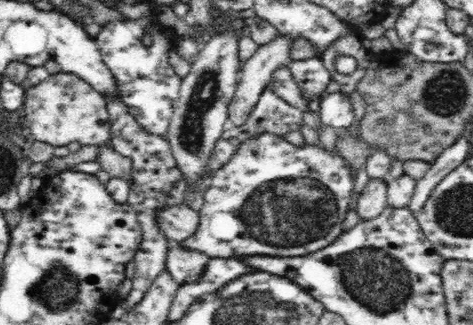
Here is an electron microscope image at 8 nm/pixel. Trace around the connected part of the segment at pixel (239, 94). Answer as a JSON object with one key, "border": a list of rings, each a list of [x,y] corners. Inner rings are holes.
{"border":[[[281,34],[274,39],[274,41],[258,46],[258,49],[252,54],[250,59],[247,59],[241,67],[239,82],[236,86],[234,97],[230,100],[228,110],[228,124],[232,128],[238,129],[239,126],[244,125],[250,112],[254,109],[261,93],[267,89],[272,73],[280,65],[288,66],[292,62],[290,50],[294,41],[298,38],[292,36],[282,36]]]}

